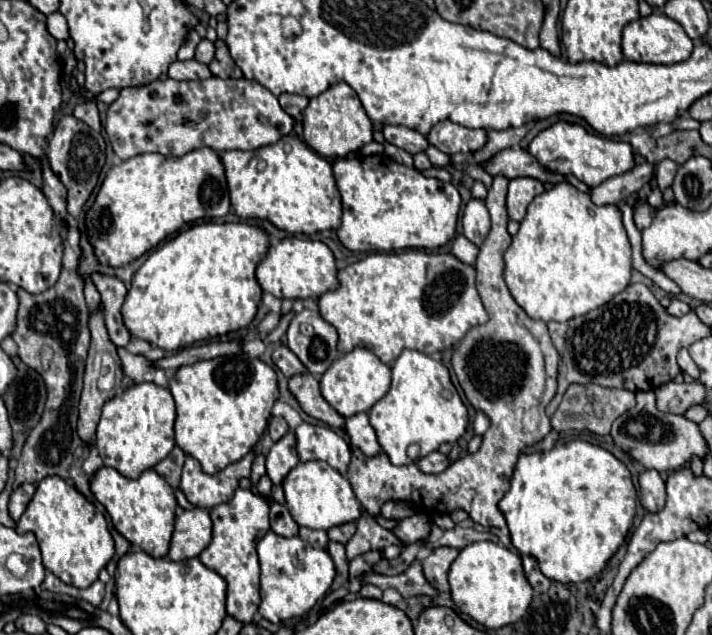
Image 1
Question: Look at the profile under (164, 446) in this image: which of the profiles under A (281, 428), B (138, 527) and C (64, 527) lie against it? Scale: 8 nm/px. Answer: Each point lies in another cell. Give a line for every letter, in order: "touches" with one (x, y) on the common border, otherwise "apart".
A: apart
B: touches (126, 475)
C: apart

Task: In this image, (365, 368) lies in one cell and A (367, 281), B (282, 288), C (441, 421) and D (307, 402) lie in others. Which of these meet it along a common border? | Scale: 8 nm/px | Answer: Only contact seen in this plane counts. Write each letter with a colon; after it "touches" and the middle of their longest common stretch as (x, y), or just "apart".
A: touches (370, 351)
B: apart
C: touches (387, 391)
D: touches (328, 401)

